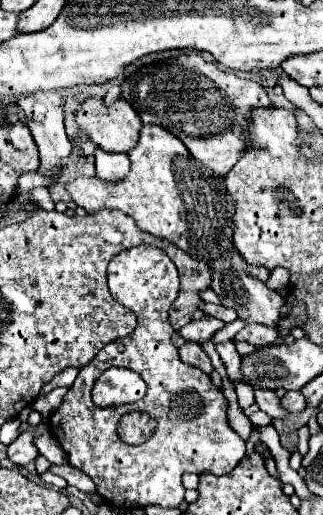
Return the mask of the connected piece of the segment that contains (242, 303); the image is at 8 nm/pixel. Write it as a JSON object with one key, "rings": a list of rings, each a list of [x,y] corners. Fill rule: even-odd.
{"rings":[[[230,251],[226,255],[222,255],[220,259],[212,261],[212,289],[214,293],[220,297],[220,305],[224,307],[232,307],[238,317],[246,323],[260,323],[260,325],[268,325],[268,327],[278,327],[280,321],[280,307],[284,305],[284,299],[280,293],[268,289],[262,281],[252,279],[246,273],[246,261],[240,257],[238,251]]]}

